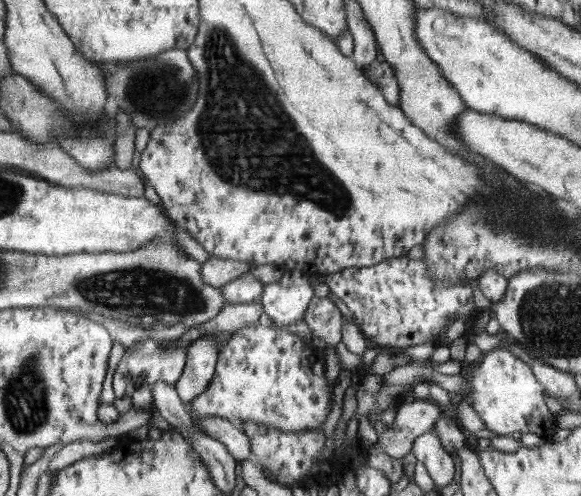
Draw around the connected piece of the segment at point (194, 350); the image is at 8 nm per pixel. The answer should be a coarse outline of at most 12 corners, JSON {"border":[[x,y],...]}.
{"border":[[213,338],[189,346],[175,386],[184,403],[208,387],[219,352]]}

